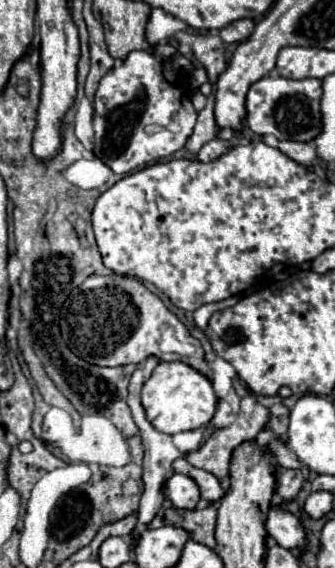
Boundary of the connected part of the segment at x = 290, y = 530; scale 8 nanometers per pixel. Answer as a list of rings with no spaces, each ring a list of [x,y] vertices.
[[[281,507],[269,509],[265,529],[285,549],[299,549],[309,545],[309,541],[305,541],[307,533],[303,531],[301,521],[295,515],[285,513]]]

